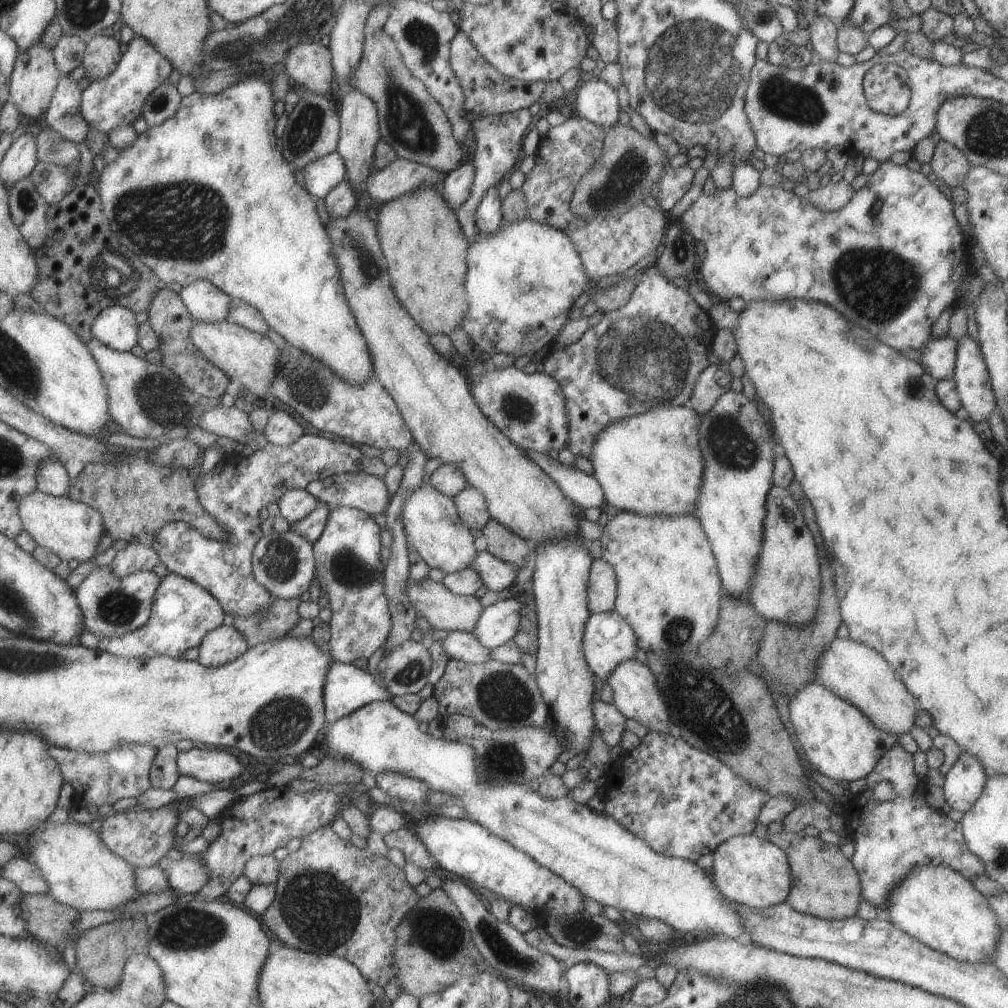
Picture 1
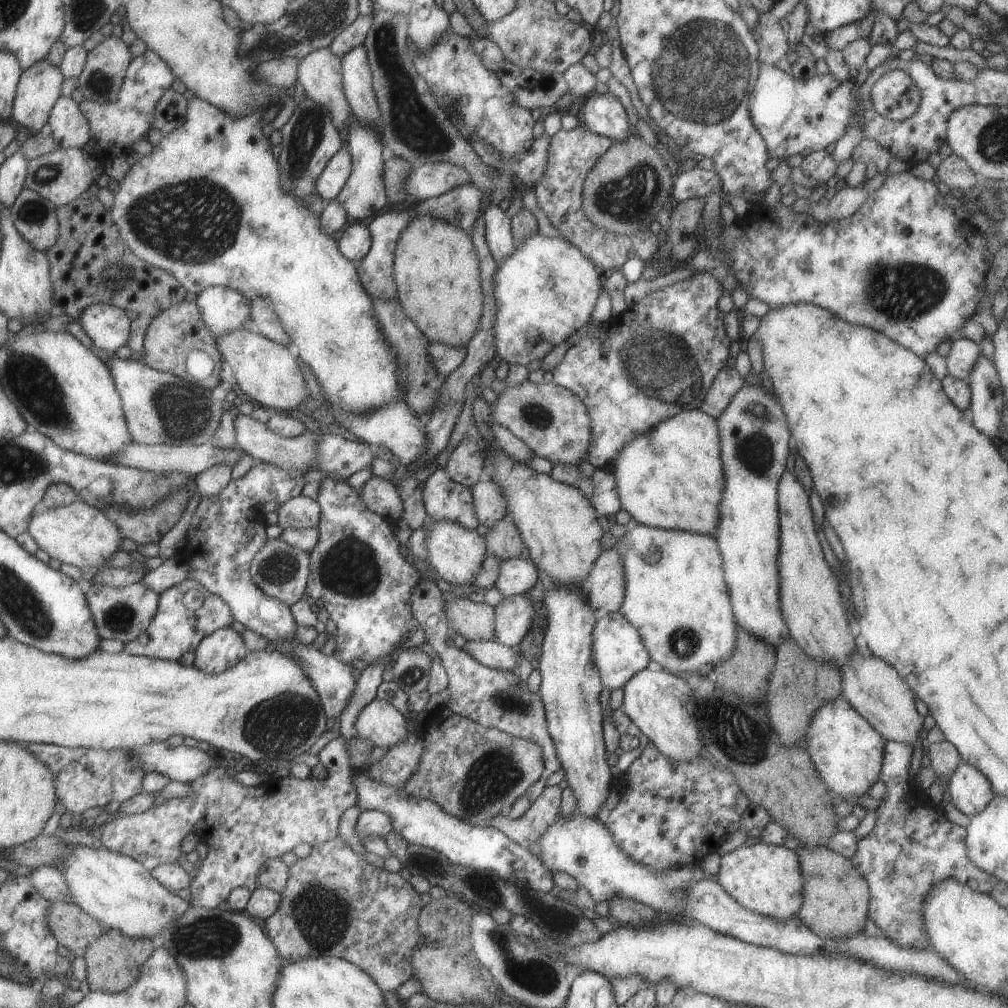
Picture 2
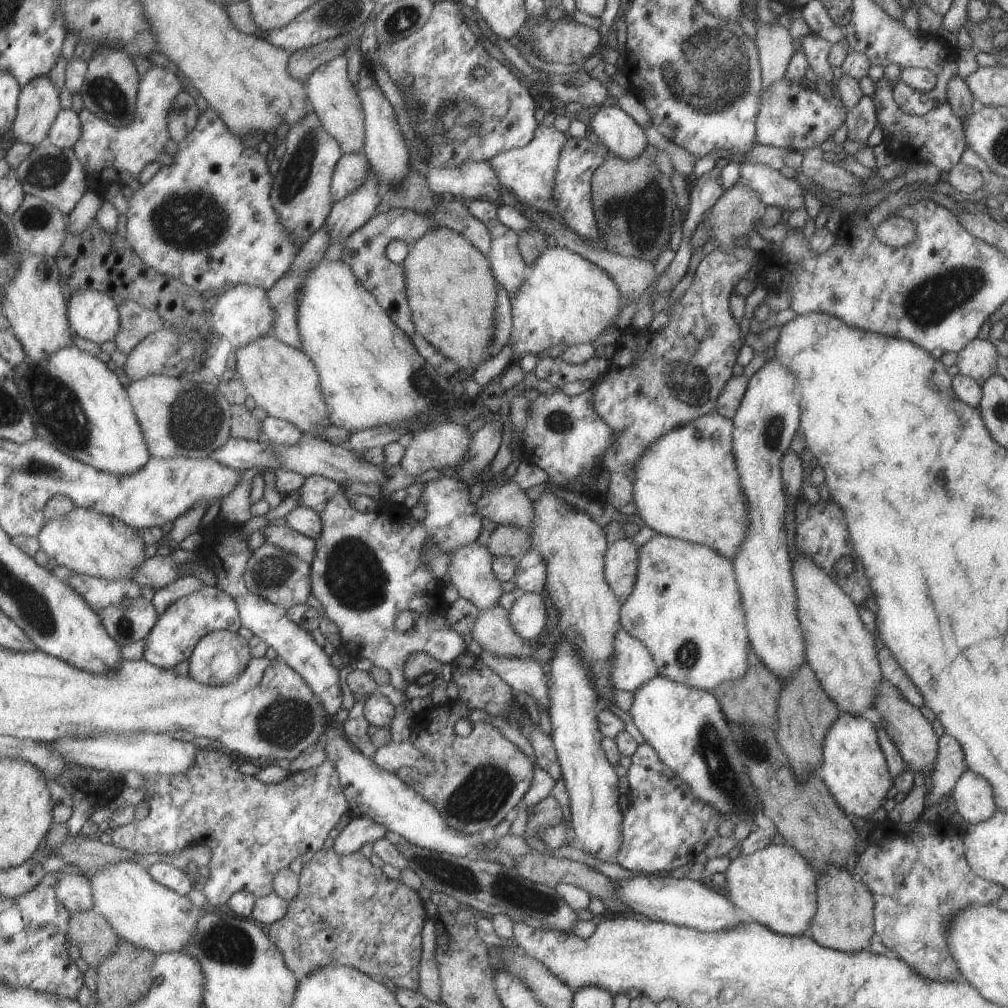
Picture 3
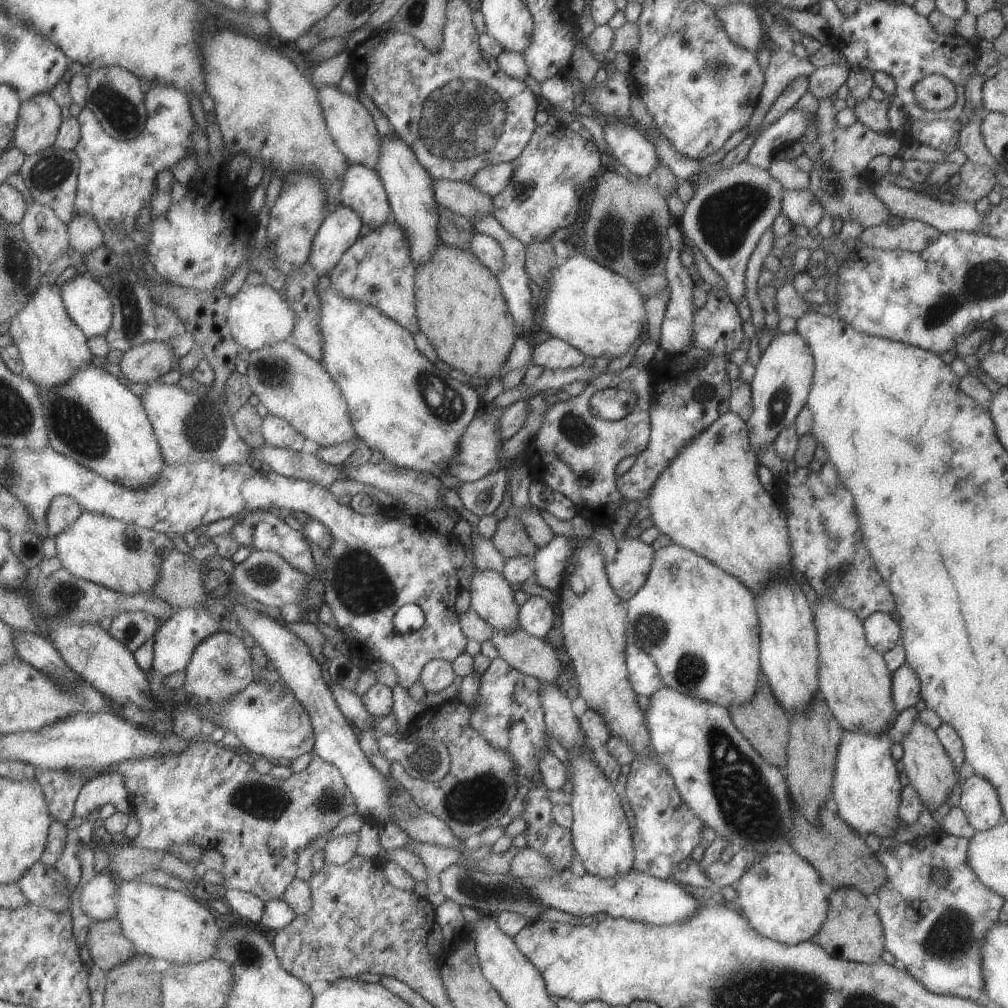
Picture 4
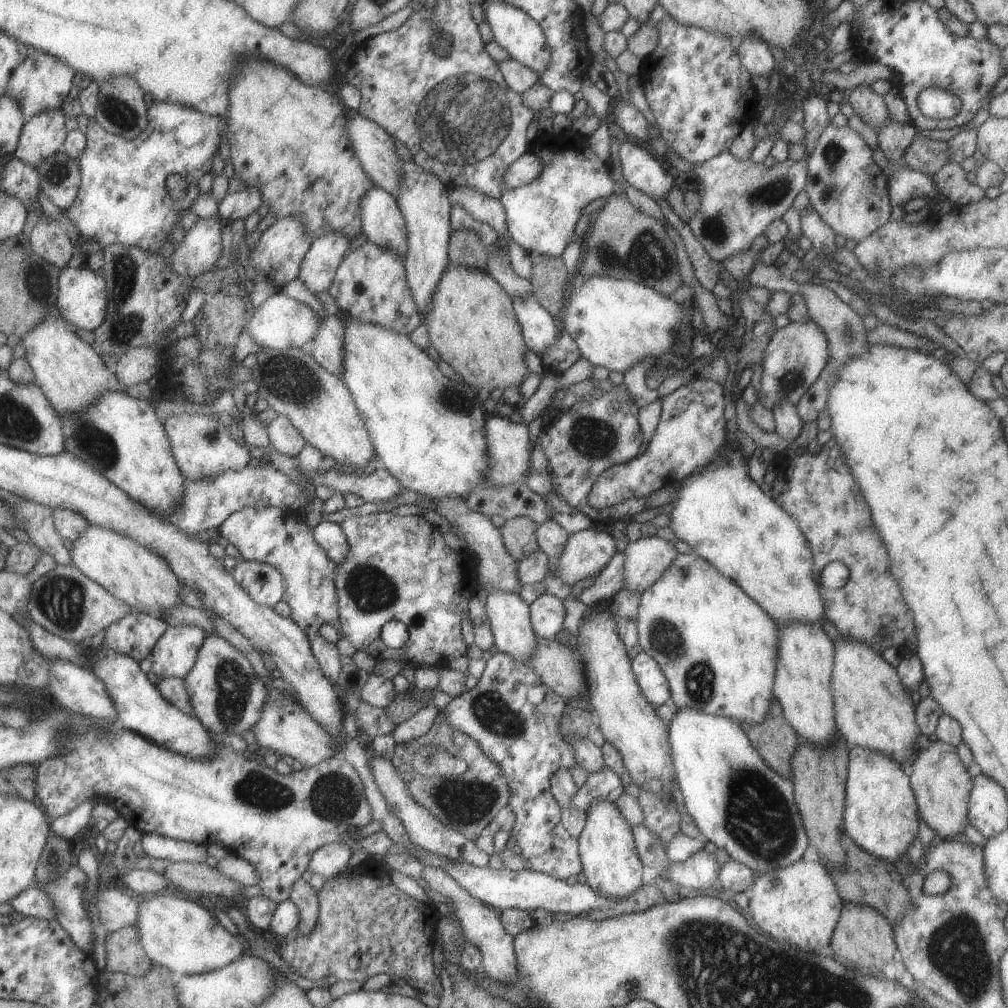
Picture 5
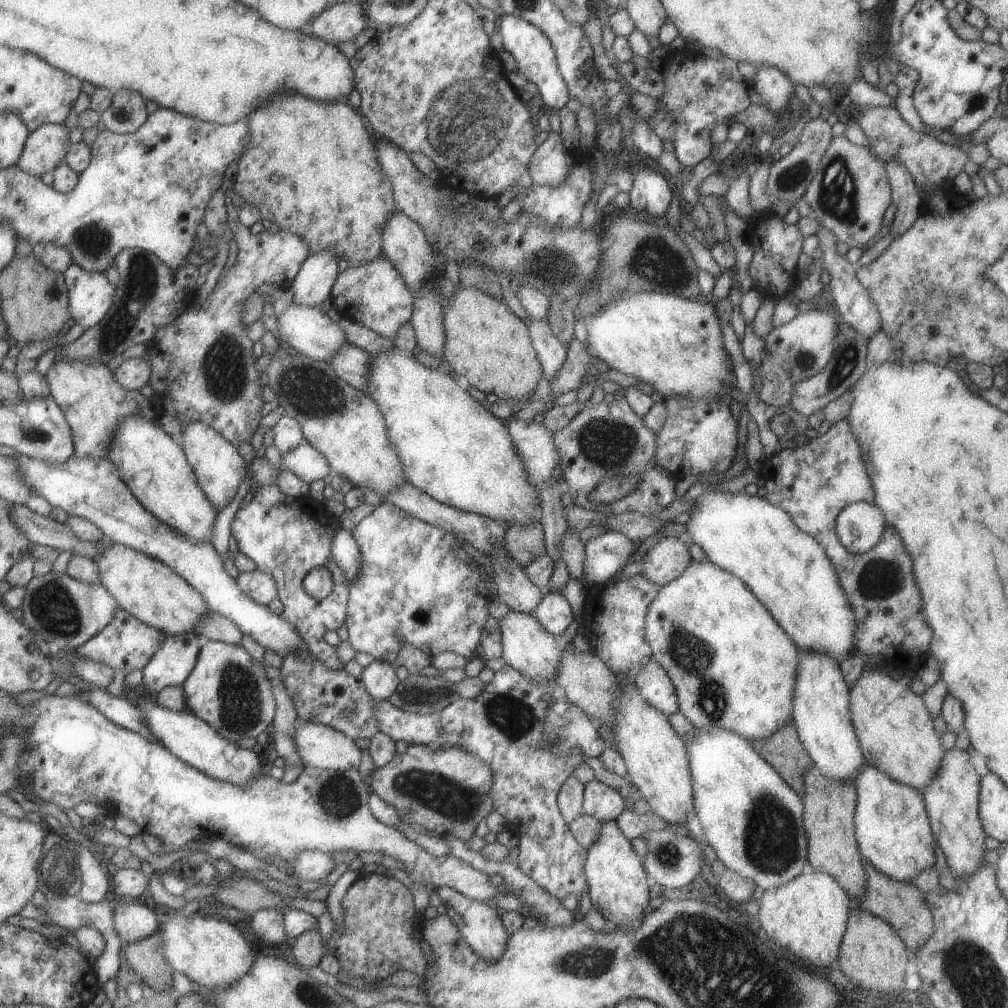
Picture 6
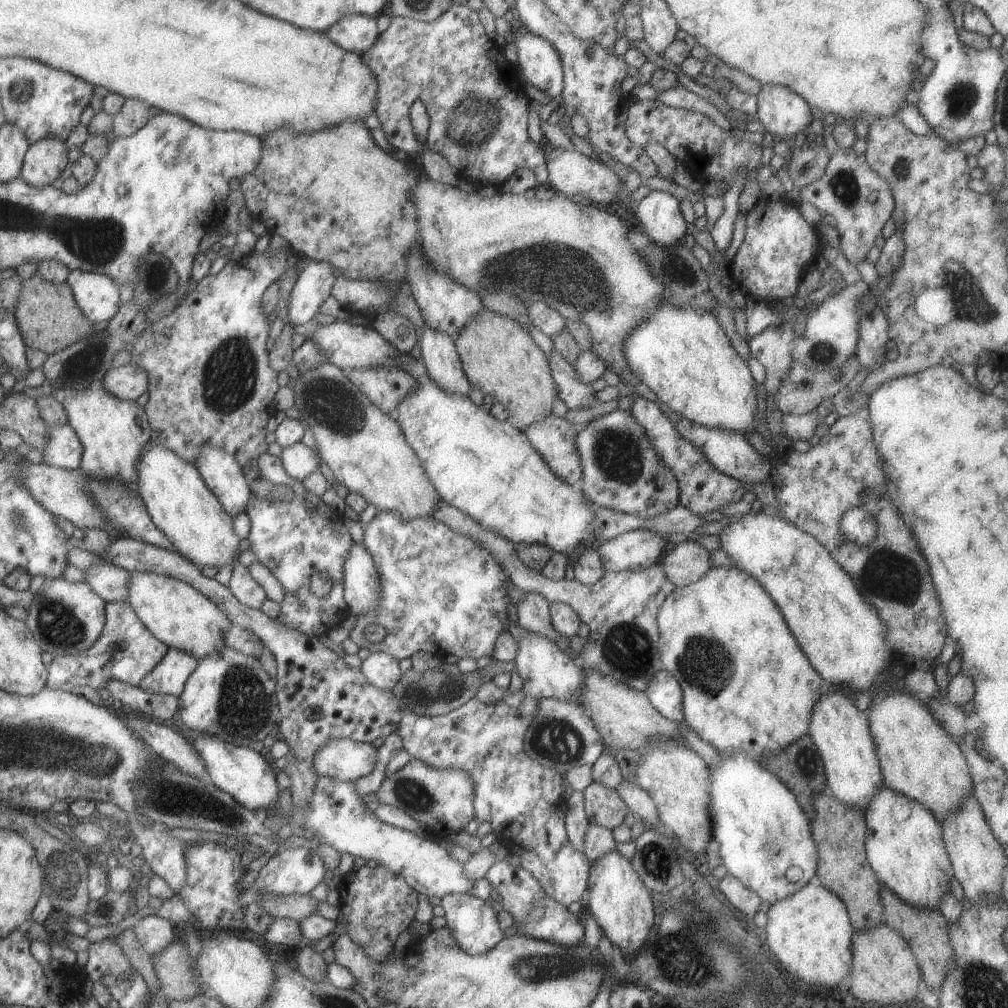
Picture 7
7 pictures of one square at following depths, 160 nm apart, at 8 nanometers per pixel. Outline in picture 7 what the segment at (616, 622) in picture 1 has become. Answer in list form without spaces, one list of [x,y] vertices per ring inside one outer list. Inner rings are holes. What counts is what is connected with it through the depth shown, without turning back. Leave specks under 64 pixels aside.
[[[664,668],[653,675],[644,693],[661,716],[678,723],[683,722],[680,684]]]

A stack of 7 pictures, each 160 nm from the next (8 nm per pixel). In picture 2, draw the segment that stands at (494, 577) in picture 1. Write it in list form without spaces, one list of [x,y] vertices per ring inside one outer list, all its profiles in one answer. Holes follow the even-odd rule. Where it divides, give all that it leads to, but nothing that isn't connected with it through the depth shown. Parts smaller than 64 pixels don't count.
[[[499,559],[494,586],[503,597],[525,595],[537,580],[537,568],[529,559]]]

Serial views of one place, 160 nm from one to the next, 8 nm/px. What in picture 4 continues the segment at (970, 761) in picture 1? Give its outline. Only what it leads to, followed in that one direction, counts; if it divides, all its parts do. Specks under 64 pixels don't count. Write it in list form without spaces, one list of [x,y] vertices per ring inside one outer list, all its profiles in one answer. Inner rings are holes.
[[[973,773],[960,790],[958,807],[975,831],[984,831],[1003,822],[998,794],[984,778]]]

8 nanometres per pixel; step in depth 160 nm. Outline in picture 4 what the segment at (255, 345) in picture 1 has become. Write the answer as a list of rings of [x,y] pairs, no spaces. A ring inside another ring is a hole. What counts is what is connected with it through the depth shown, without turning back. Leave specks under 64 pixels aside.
[[[287,340],[265,345],[250,351],[248,355],[246,375],[249,388],[268,410],[268,414],[284,418],[304,439],[310,438],[321,447],[330,447],[357,438],[347,414],[345,399],[319,361],[313,360]]]

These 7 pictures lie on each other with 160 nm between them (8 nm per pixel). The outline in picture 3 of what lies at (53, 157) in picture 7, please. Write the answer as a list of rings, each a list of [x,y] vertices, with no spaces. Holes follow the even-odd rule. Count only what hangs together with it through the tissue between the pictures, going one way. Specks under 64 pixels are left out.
[[[48,77],[31,79],[18,94],[16,115],[10,128],[13,138],[33,147],[43,144],[60,110],[58,90]]]

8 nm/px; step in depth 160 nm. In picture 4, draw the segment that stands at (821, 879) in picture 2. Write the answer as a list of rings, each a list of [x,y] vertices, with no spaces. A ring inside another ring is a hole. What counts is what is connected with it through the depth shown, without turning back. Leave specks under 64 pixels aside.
[[[841,887],[828,890],[828,911],[825,922],[814,936],[814,942],[821,945],[832,958],[840,958],[854,963],[881,962],[881,954],[886,950],[883,944],[883,929],[873,900],[861,894],[856,888]]]

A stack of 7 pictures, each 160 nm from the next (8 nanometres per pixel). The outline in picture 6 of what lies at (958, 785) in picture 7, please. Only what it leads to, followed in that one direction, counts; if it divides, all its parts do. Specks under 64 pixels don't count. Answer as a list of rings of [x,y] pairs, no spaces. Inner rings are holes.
[[[865,666],[857,683],[849,689],[850,717],[858,745],[868,765],[922,793],[934,779],[946,750],[939,741],[940,735],[933,731],[933,718],[921,697],[909,688],[908,680],[895,679],[884,670],[879,674],[873,669]]]

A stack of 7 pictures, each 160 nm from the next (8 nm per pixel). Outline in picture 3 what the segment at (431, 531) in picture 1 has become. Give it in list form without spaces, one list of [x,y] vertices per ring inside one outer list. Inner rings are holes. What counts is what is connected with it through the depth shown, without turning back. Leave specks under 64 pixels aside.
[[[469,543],[468,545],[457,547],[450,554],[448,578],[457,590],[458,596],[468,600],[476,606],[478,610],[490,609],[497,606],[499,596],[503,594],[501,583],[495,578],[492,571],[492,559],[490,552],[477,543]]]

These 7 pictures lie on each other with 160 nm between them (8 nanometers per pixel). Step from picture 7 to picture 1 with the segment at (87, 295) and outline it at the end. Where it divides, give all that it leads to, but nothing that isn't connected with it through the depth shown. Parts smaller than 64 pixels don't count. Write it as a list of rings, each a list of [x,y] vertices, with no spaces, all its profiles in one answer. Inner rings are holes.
[[[113,305],[102,308],[90,326],[92,338],[116,351],[129,351],[137,342],[138,324],[135,313]]]

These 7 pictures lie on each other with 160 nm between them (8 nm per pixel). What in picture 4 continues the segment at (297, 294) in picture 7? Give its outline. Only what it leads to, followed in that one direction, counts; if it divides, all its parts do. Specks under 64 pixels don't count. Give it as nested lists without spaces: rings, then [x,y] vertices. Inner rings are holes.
[[[347,205],[337,207],[321,221],[312,238],[307,263],[318,276],[325,276],[339,257],[359,238],[361,219]]]

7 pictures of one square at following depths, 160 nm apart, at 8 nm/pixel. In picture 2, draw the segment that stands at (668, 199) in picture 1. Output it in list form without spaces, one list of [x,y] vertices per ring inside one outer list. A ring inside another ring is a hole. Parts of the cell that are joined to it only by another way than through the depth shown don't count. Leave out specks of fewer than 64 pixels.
[[[694,167],[687,172],[680,171],[672,181],[671,198],[677,203],[694,197],[704,197],[717,190],[722,191],[721,180],[714,170],[707,171]]]

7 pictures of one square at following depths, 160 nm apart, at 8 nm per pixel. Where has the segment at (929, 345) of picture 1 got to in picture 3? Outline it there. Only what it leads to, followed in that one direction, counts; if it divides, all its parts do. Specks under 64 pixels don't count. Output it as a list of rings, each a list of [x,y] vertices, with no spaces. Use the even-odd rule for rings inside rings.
[[[975,337],[969,344],[966,344],[958,353],[956,358],[956,367],[963,376],[971,377],[979,385],[985,382],[986,378],[997,374],[998,355],[995,346],[988,340],[981,340]]]

